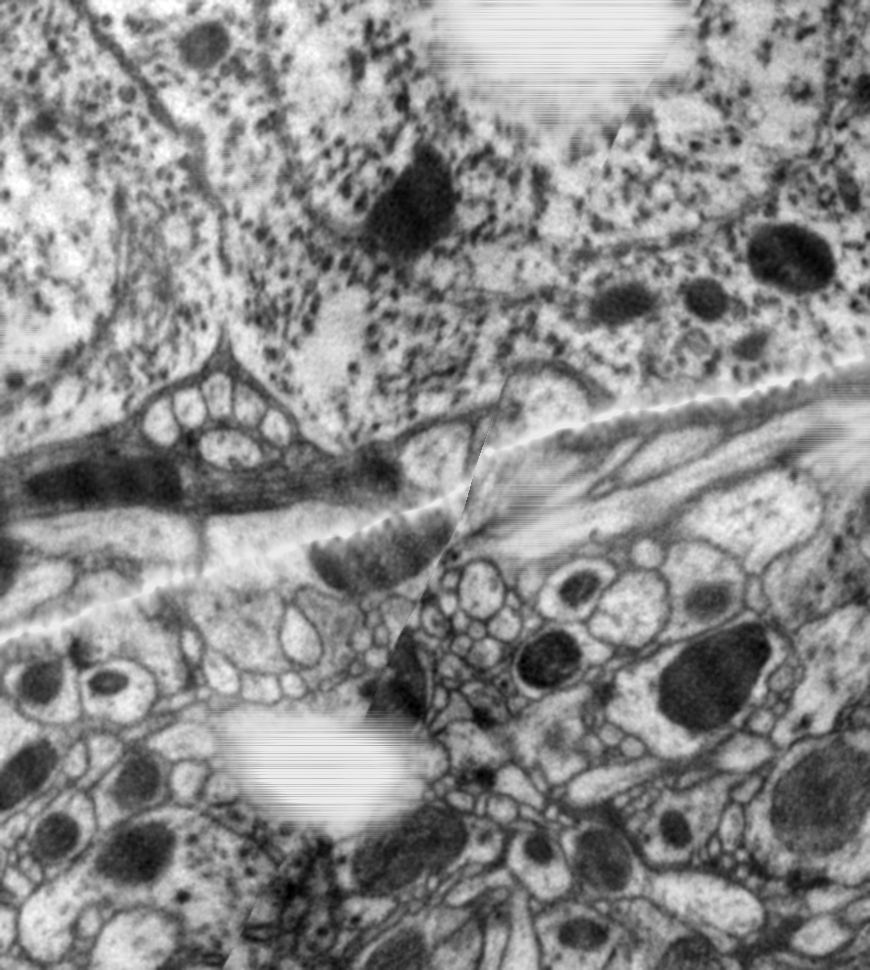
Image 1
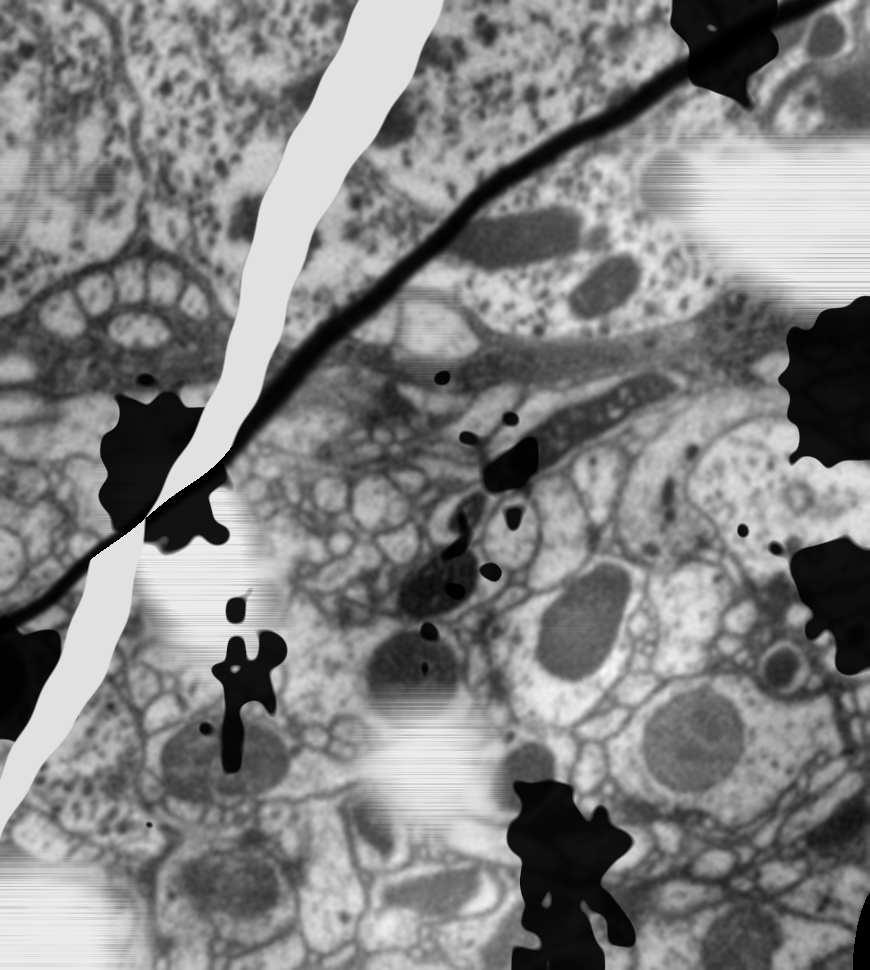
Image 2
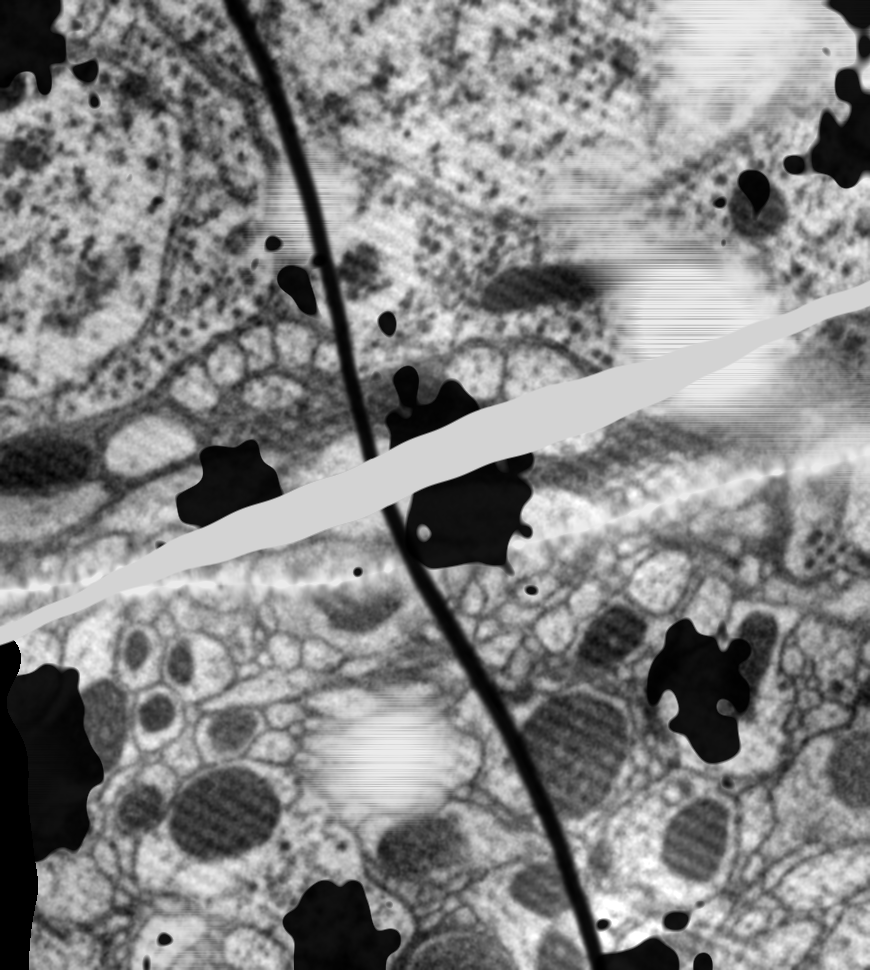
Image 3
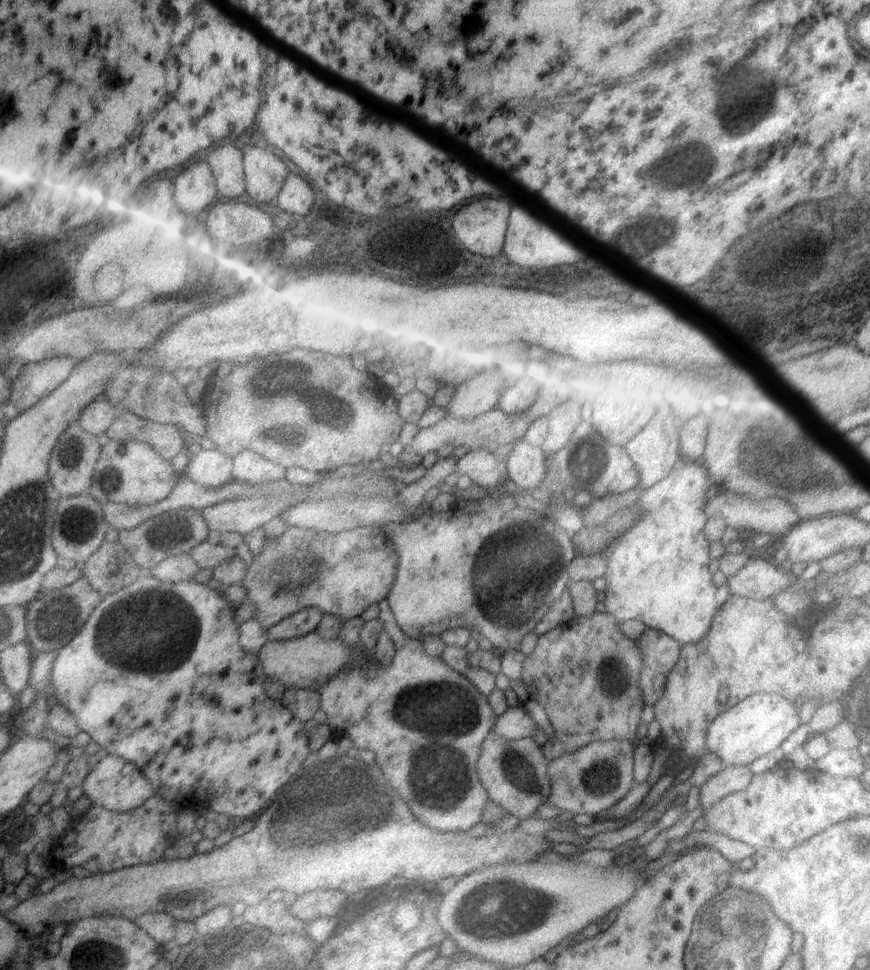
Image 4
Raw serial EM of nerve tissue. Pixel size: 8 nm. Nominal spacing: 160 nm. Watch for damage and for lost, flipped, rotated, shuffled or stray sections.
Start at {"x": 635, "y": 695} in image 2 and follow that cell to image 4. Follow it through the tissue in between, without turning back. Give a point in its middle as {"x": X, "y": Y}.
{"x": 757, "y": 580}

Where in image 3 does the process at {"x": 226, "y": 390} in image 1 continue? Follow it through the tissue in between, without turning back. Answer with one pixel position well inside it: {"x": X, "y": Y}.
{"x": 257, "y": 342}

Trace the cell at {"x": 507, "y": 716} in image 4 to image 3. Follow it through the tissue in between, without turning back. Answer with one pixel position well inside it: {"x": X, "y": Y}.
{"x": 615, "y": 908}

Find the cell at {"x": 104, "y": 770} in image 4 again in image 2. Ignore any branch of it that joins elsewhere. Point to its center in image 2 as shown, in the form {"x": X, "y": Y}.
{"x": 35, "y": 835}

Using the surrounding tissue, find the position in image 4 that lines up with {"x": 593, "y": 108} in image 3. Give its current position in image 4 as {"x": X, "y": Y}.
{"x": 575, "y": 2}

